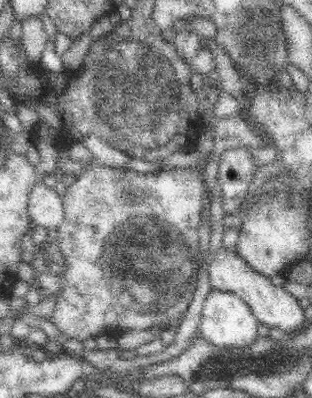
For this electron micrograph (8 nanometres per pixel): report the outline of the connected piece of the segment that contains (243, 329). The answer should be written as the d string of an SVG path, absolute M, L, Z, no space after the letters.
M212 289L203 303L198 334L217 348L244 348L258 336L258 319L236 293Z

